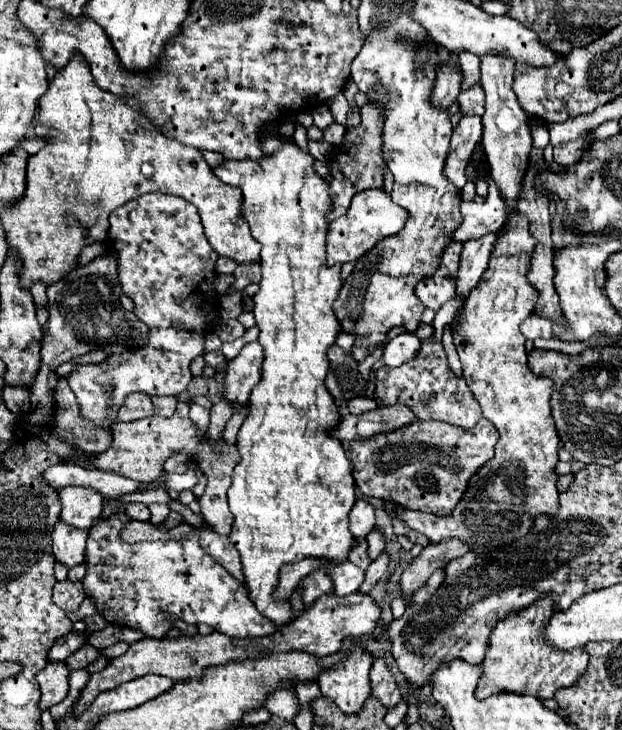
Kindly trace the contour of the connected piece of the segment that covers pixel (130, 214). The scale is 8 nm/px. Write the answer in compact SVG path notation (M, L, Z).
M144 194L126 202L110 214L110 230L106 244L118 258L120 266L120 284L124 294L134 302L134 314L148 324L148 344L138 350L138 354L120 354L108 356L102 364L76 366L68 374L68 384L80 402L82 416L90 418L94 424L110 428L116 422L116 412L122 406L124 398L134 392L142 392L151 396L176 396L180 394L188 382L192 380L190 362L204 354L204 334L208 332L208 322L200 316L200 308L214 310L218 306L214 294L214 264L218 256L208 244L198 210L194 204L184 198L172 194Z

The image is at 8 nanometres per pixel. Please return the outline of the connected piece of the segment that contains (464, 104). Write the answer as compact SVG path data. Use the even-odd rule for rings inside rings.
M480 84L472 86L458 96L460 110L466 114L484 114L484 88Z

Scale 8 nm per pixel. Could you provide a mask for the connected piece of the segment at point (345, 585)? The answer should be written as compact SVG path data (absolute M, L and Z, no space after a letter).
M342 562L342 564L330 566L328 576L334 582L334 594L348 596L360 588L360 584L364 580L364 570L360 570L358 566L354 566L350 562Z

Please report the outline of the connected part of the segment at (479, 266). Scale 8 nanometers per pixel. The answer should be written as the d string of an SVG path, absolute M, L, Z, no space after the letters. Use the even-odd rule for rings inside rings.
M484 234L478 242L466 242L462 248L462 260L458 270L458 296L468 294L478 280L482 278L484 270L488 268L492 246L496 244L496 234Z

